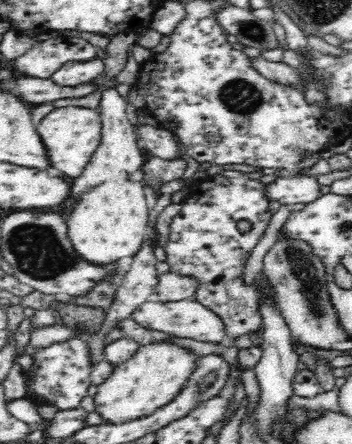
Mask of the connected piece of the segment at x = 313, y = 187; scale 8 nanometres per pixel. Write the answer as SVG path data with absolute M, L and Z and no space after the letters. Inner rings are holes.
M298 174L291 177L277 177L267 185L267 195L270 200L277 200L281 205L295 205L295 203L313 203L323 195L323 187L319 179Z

